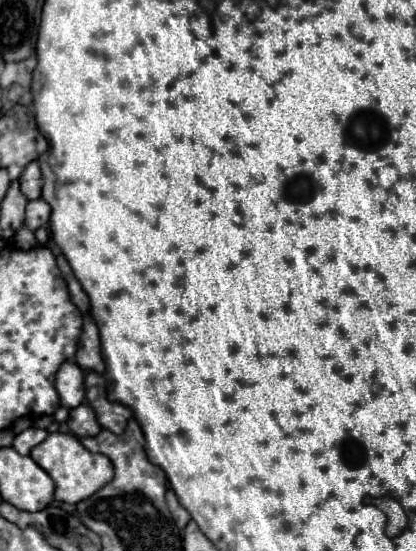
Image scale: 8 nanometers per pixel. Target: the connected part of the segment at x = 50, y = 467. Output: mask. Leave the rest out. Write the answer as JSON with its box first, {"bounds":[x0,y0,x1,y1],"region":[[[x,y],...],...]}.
{"bounds":[30,433,114,503],"region":[[[50,433],[46,437],[46,441],[42,441],[38,447],[34,447],[30,457],[52,477],[52,481],[56,485],[54,497],[64,503],[78,503],[82,499],[88,499],[96,491],[106,487],[110,483],[110,479],[114,477],[110,461],[104,455],[90,453],[80,443],[80,439],[74,437],[72,433]]]}

